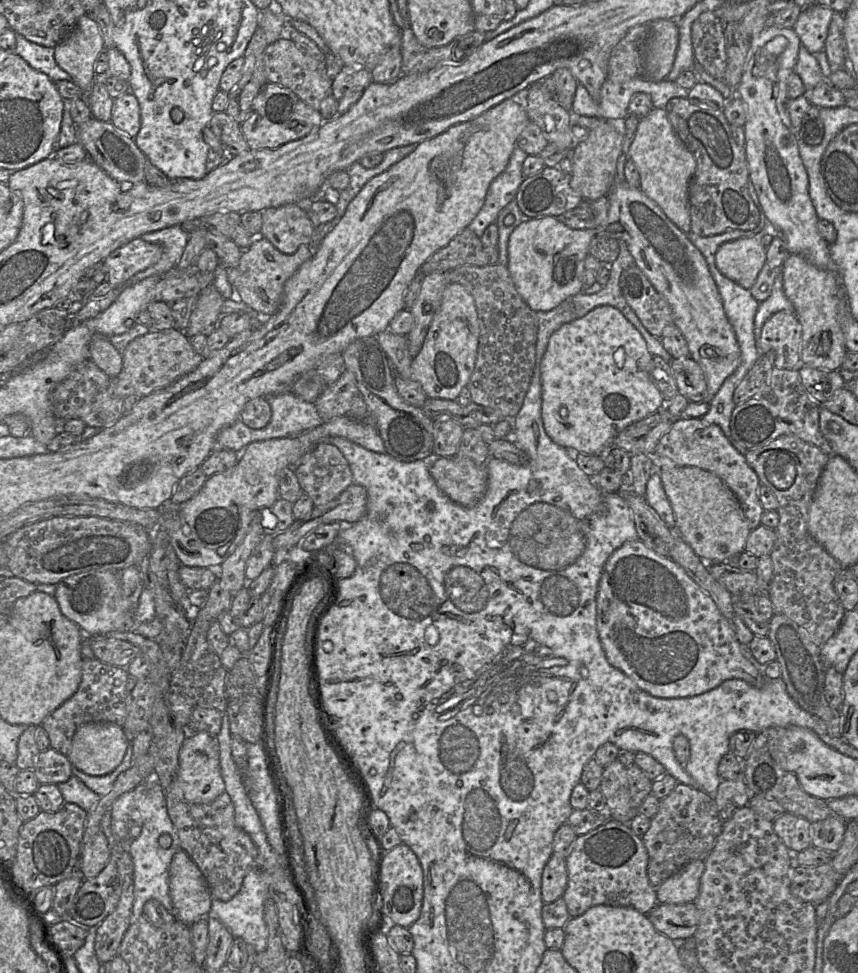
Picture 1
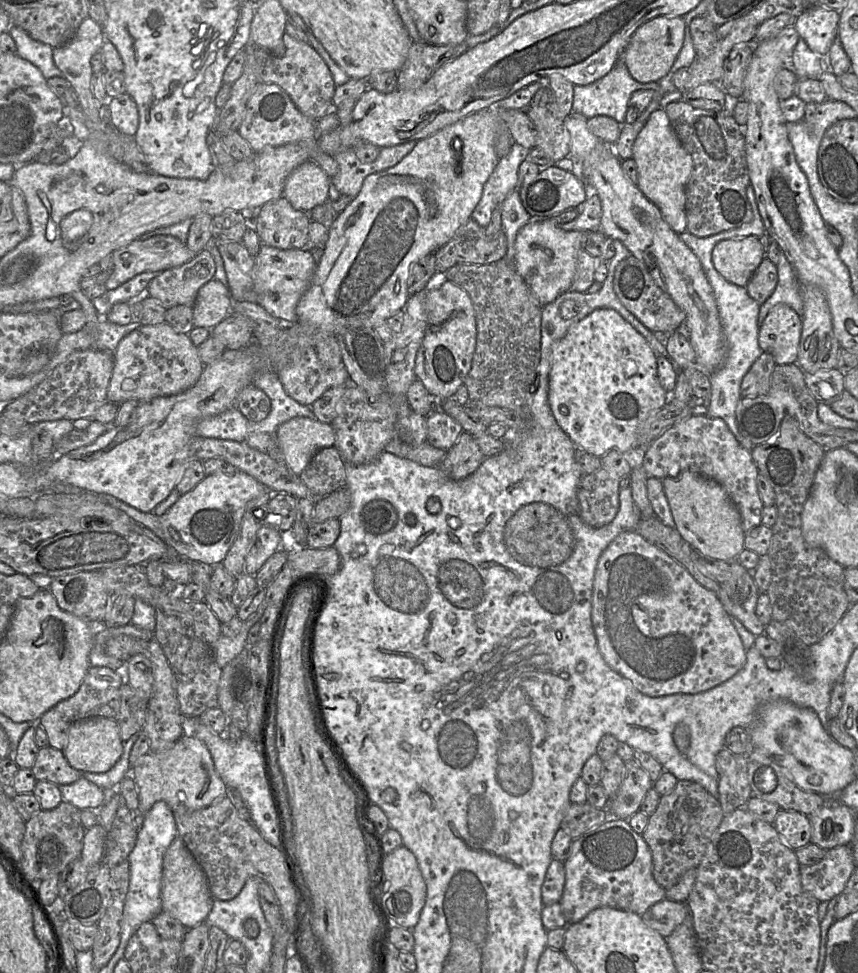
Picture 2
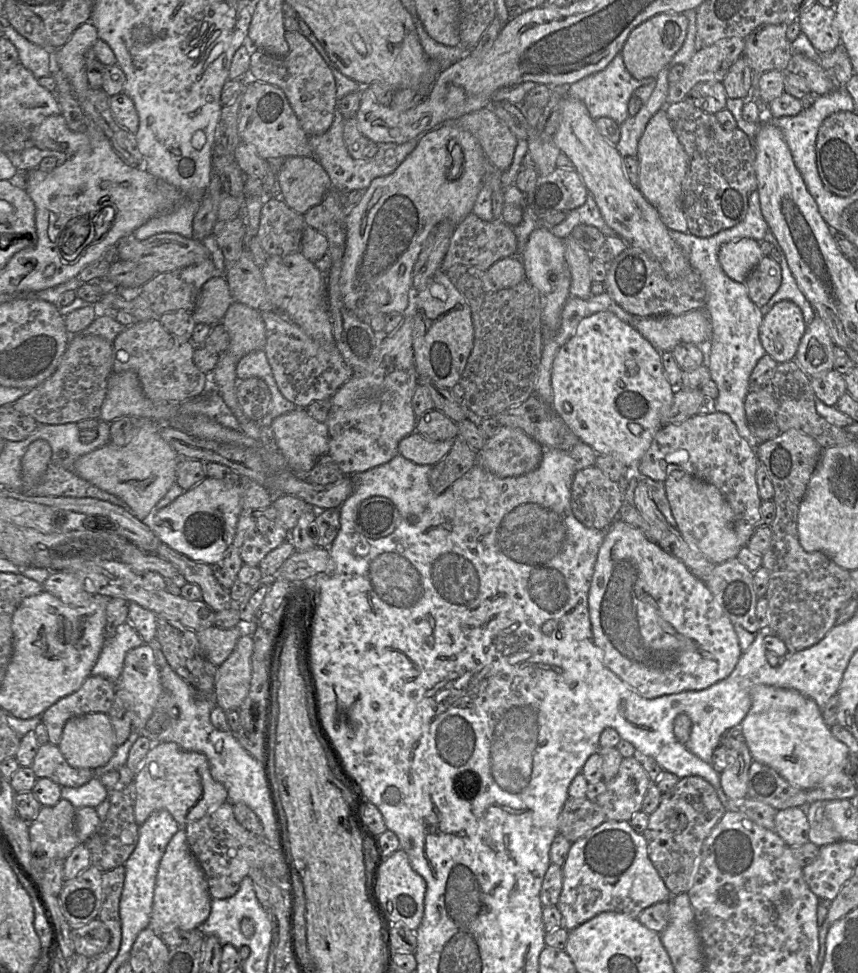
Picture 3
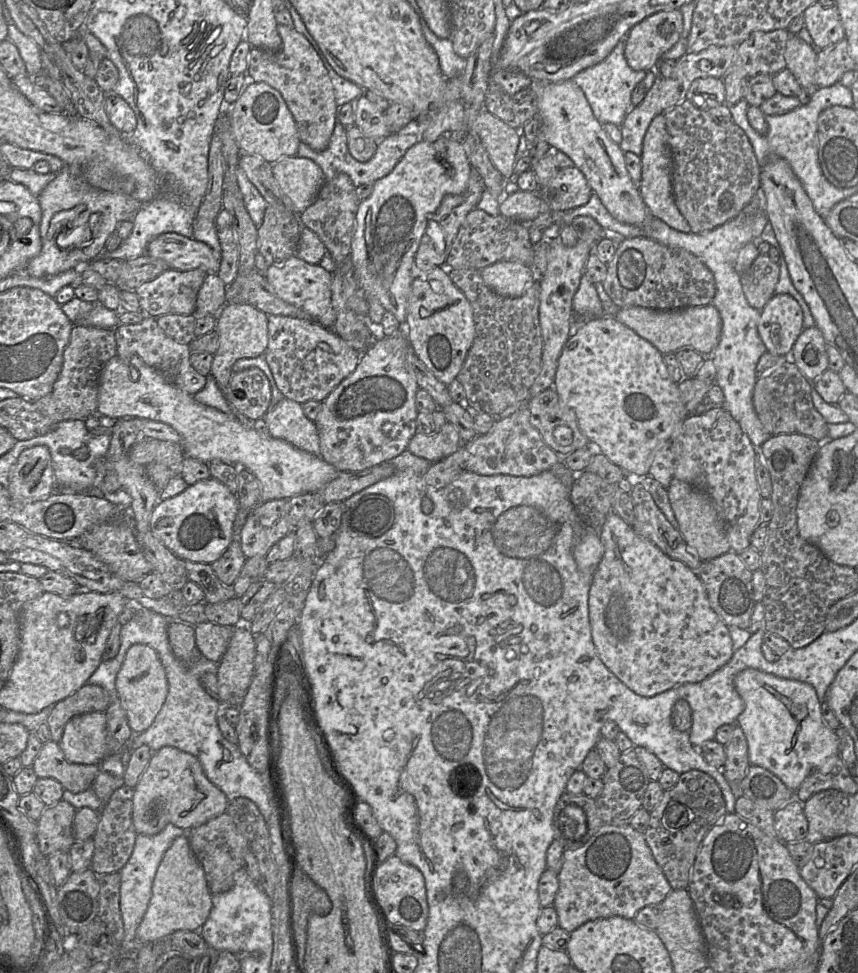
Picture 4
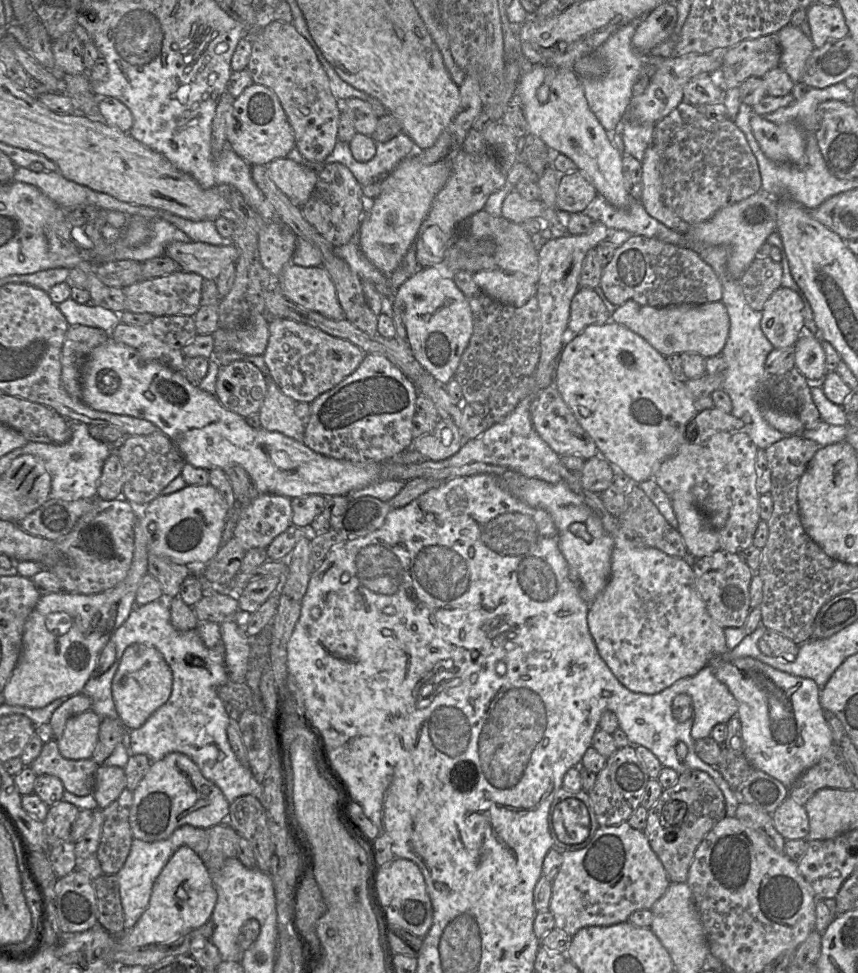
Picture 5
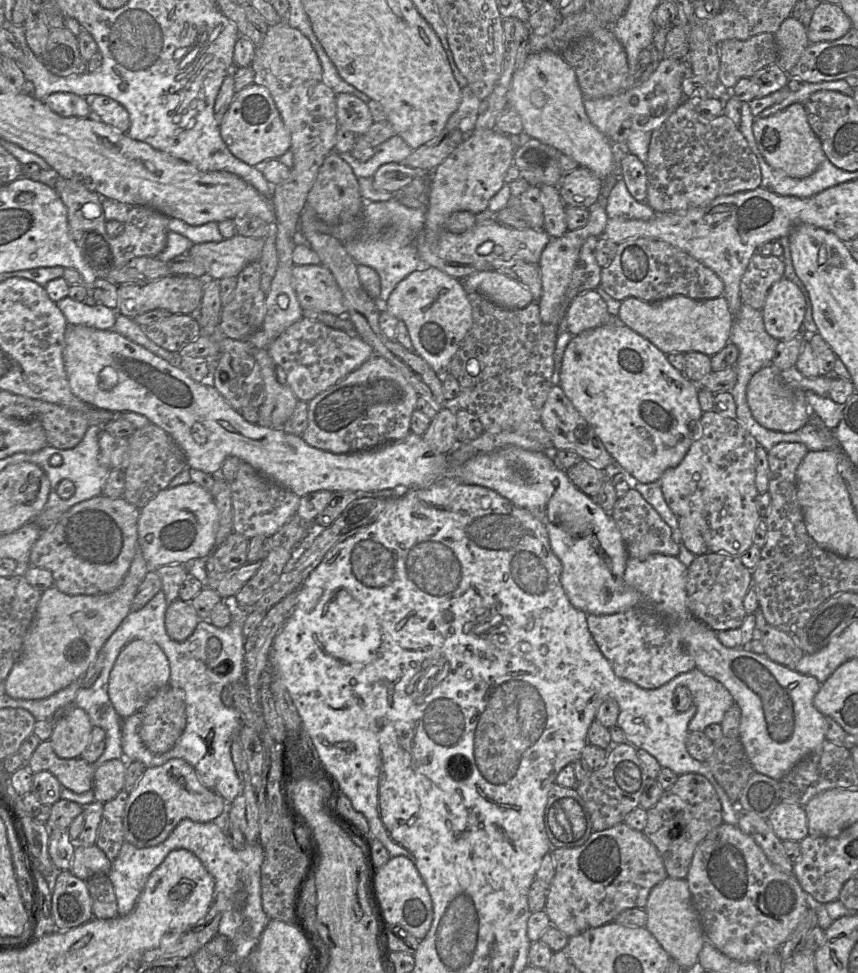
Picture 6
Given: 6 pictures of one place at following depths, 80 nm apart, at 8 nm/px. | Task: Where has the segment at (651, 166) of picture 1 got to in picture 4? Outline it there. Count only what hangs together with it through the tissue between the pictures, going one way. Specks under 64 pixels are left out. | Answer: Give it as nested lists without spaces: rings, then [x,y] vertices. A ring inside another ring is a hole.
[[[658,114],[652,120],[643,139],[641,154],[642,175],[640,194],[649,209],[650,215],[659,218],[671,228],[689,233],[691,227],[678,209],[672,188],[672,152],[668,143],[668,132],[664,114]]]

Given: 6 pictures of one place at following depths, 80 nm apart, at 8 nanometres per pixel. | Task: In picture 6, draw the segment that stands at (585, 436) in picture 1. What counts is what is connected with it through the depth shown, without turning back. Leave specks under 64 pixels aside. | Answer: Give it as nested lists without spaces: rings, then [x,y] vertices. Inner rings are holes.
[[[605,324],[574,336],[564,352],[560,369],[560,386],[579,414],[592,426],[616,463],[631,476],[633,481],[639,483],[658,481],[667,469],[677,466],[683,460],[692,444],[692,425],[703,414],[698,401],[696,383],[691,382],[682,372],[675,369],[667,360],[667,354],[661,352],[650,341],[625,325]]]

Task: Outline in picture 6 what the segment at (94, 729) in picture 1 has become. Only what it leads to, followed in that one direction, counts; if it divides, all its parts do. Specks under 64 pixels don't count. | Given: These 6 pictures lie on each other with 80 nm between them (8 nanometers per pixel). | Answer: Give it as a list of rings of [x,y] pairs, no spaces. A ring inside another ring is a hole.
[[[75,706],[63,718],[54,722],[49,741],[58,757],[80,758],[90,742],[92,729],[88,714]]]

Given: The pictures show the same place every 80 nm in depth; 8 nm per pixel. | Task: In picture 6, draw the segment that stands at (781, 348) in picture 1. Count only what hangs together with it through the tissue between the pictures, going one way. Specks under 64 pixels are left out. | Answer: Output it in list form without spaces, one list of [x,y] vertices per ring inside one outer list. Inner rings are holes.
[[[783,277],[772,285],[762,308],[766,332],[778,341],[793,338],[801,332],[805,310],[803,293]]]

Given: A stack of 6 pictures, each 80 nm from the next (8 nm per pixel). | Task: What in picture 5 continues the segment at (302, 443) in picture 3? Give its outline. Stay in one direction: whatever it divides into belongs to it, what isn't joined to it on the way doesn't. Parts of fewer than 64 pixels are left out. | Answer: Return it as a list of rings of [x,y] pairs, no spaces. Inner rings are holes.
[[[274,380],[268,381],[267,386],[267,395],[259,412],[262,428],[303,442],[305,425],[296,415],[297,401],[284,394]]]

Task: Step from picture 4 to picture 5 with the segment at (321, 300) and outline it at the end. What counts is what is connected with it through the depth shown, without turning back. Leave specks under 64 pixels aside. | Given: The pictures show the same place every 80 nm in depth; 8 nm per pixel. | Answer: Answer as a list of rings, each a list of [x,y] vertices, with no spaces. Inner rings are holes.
[[[290,262],[275,279],[278,290],[293,303],[331,319],[345,318],[336,287],[323,266],[302,267]]]

